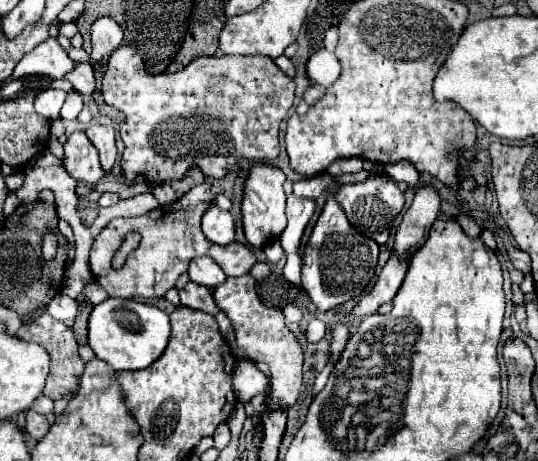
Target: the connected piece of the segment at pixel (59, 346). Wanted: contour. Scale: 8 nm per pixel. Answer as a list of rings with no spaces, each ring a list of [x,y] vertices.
[[[42,313],[38,319],[24,323],[18,329],[16,337],[22,339],[22,341],[28,341],[28,343],[38,343],[44,349],[48,349],[48,355],[50,355],[50,361],[52,361],[52,377],[48,377],[48,387],[44,387],[46,397],[56,401],[56,399],[62,399],[66,393],[76,393],[78,379],[84,371],[84,363],[78,355],[78,343],[74,339],[74,333],[72,333],[70,327],[66,327],[62,321],[54,321],[48,313]]]

